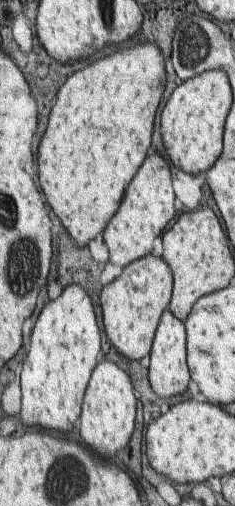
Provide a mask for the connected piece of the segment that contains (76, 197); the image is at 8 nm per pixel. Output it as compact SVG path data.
M142 43L118 48L114 53L90 62L84 69L74 71L58 89L56 103L50 111L44 137L40 141L40 185L48 195L50 207L56 211L62 225L76 247L88 247L88 241L104 231L106 223L120 209L122 195L150 149L156 113L166 85L166 69L162 51L154 43Z

